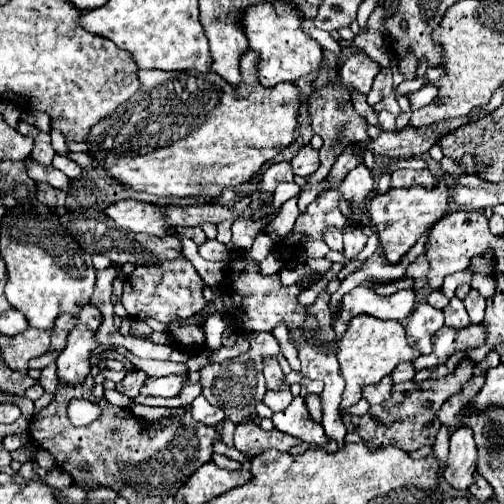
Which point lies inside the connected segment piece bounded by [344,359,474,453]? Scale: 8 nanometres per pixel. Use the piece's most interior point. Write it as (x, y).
(408, 420)

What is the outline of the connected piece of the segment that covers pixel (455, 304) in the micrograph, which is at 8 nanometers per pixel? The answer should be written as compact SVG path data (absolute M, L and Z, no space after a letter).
M452 297L450 303L442 309L442 313L444 313L444 317L446 317L446 327L462 329L462 327L468 327L468 325L470 325L468 311L466 311L464 303L462 303L458 297Z

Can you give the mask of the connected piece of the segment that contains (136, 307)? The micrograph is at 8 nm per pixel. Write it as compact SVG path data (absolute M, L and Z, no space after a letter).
M174 259L164 261L160 265L148 265L148 267L136 267L132 277L124 283L124 295L122 305L114 306L114 313L120 318L127 317L127 312L134 319L146 319L152 317L160 323L172 323L176 319L188 319L190 315L196 315L204 305L206 299L202 297L202 279L198 277L194 265L188 259Z

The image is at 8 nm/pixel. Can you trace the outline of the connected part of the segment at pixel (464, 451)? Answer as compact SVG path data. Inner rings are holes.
M460 427L450 437L450 453L444 467L444 479L460 491L474 483L476 473L476 445L470 427Z

